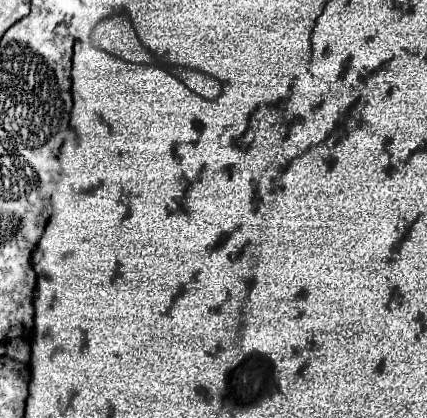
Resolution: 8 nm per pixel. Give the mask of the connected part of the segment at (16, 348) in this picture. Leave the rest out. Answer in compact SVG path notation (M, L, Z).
M14 338L14 340L10 340L8 342L8 352L6 352L6 356L8 358L12 358L12 360L20 360L20 362L28 362L28 358L30 358L30 344L28 344L28 340L26 338Z

